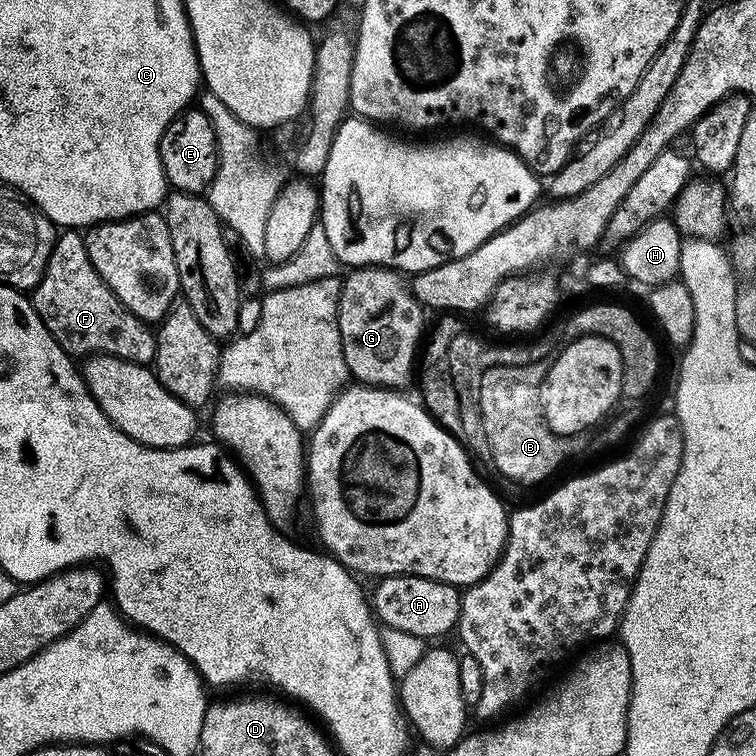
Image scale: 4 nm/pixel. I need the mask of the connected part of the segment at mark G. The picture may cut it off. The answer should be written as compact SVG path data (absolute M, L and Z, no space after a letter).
M369 266L353 268L347 274L340 285L340 313L336 317L349 377L376 388L407 389L418 364L425 309L412 295L409 281L395 268Z

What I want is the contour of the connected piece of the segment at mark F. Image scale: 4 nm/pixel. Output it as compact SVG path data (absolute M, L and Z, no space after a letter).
M64 230L57 235L46 270L31 289L30 299L38 318L42 318L42 326L50 330L54 342L73 358L99 354L117 356L145 366L156 359L155 331L126 310L126 306L118 302L114 290L102 282L98 270L94 270L90 262L90 254L86 254L84 238L79 231Z

